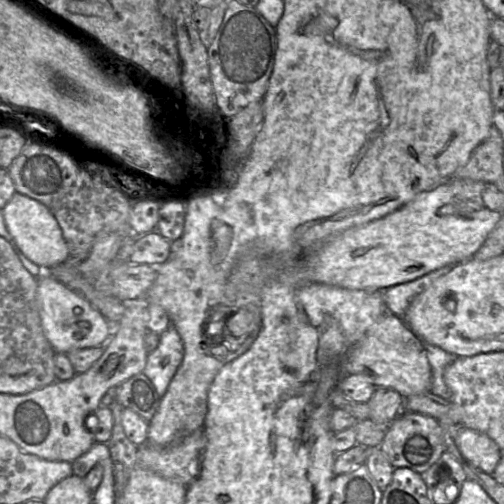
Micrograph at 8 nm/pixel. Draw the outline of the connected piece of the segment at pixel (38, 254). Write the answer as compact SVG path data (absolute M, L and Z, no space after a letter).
M15 192L2 209L7 230L23 254L42 269L64 263L70 256L61 227L52 212L41 202Z

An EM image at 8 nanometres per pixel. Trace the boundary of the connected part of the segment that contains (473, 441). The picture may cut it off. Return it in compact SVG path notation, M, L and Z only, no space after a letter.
M458 427L457 446L472 466L480 471L492 475L502 456L502 451L494 440L485 433Z

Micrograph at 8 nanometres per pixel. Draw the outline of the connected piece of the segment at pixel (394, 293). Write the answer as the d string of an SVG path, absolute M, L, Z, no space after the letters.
M445 266L415 280L386 288L382 291L382 297L388 310L395 316L403 317L414 297L428 289L435 280L450 270L452 266Z

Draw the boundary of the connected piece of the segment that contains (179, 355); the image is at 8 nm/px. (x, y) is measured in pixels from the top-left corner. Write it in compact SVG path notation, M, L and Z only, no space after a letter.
M171 326L160 335L156 349L148 354L144 375L152 382L157 394L162 397L184 357L180 335Z

